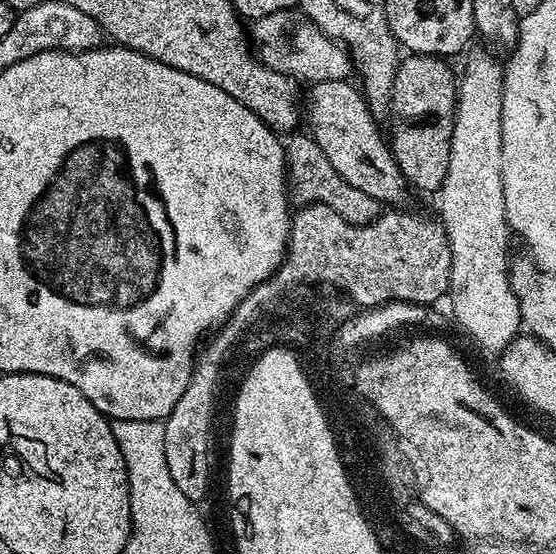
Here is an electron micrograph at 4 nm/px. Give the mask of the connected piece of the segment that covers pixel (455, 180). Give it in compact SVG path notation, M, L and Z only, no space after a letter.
M473 52L468 53L469 61L465 64L465 77L460 77L457 85L457 111L453 114L453 133L451 134L451 162L447 162L447 178L443 178L443 186L438 188L435 193L437 199L437 208L441 211L439 223L445 230L445 237L449 240L449 249L451 250L451 274L449 275L449 290L447 301L453 307L453 316L457 319L457 324L474 340L477 344L482 344L485 348L490 348L494 354L500 353L508 348L512 340L516 340L522 331L523 325L521 315L519 314L519 302L513 293L513 287L509 281L508 271L511 267L511 255L509 256L509 239L511 233L507 214L505 213L505 203L503 202L503 90L505 89L505 70L502 61L497 61L492 56L494 53Z

